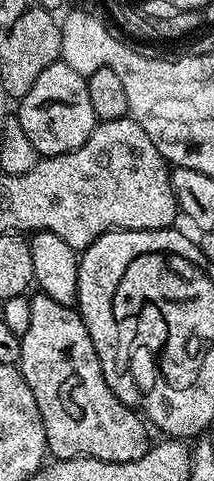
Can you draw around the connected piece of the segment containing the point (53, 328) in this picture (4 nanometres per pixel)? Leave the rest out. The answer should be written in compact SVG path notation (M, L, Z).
M36 291L34 295L30 297L29 330L25 330L19 341L21 354L17 367L29 390L33 390L33 398L37 398L48 453L57 460L92 456L105 462L137 462L137 458L144 456L149 447L148 425L144 417L134 407L122 404L113 390L109 390L93 338L89 338L89 330L85 330L85 322L79 317L78 311L70 304L53 302L53 298L43 292Z

